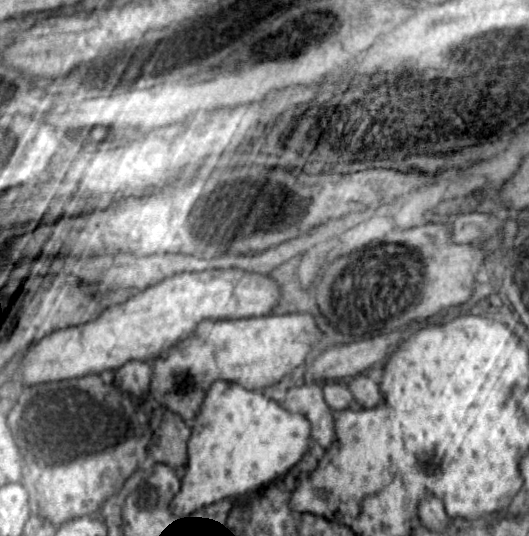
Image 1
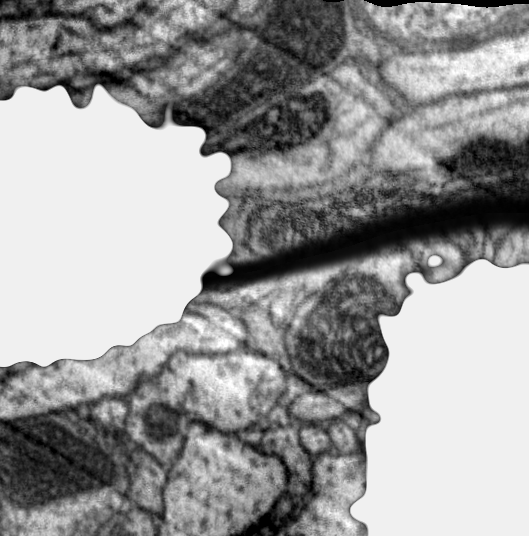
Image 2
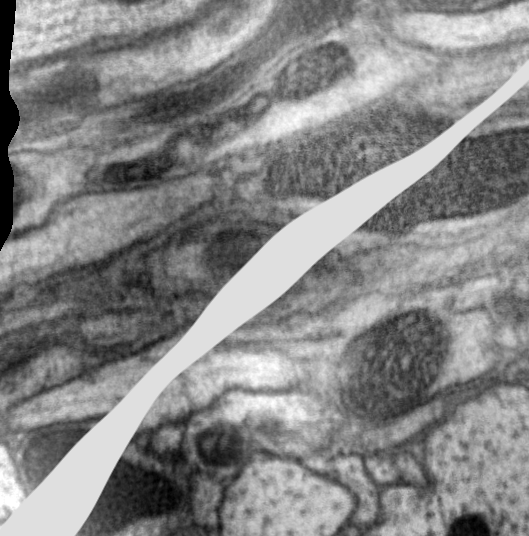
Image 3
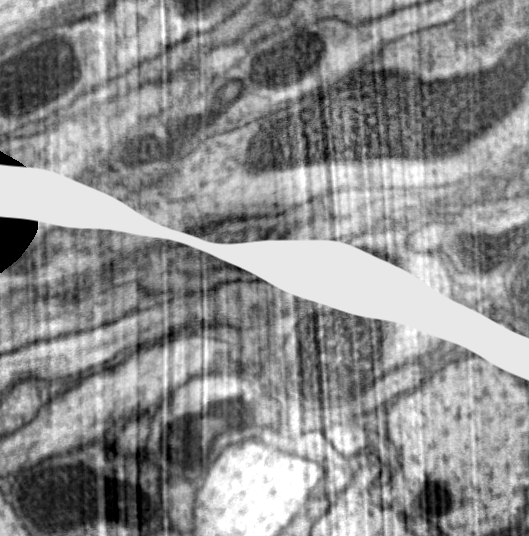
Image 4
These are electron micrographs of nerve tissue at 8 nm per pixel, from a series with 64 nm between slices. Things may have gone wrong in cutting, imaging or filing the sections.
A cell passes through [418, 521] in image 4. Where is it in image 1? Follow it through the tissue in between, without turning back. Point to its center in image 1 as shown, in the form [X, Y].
[432, 517]

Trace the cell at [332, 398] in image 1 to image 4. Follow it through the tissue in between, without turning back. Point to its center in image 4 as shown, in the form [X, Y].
[350, 439]

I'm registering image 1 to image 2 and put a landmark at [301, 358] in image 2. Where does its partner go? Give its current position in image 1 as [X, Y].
[325, 315]

